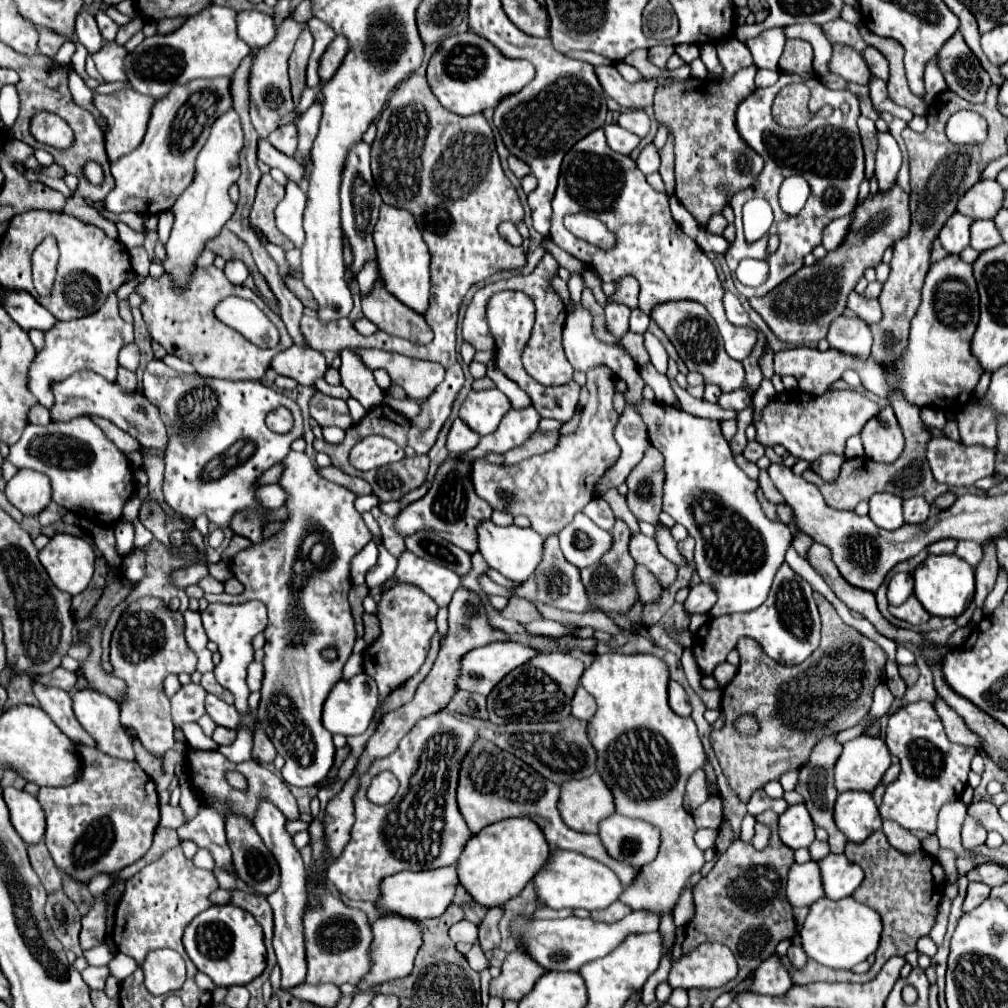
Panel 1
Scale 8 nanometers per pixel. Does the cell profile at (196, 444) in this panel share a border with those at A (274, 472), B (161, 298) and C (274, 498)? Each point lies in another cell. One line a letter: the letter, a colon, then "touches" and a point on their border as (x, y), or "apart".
A: touches (263, 472)
B: touches (226, 379)
C: touches (255, 496)

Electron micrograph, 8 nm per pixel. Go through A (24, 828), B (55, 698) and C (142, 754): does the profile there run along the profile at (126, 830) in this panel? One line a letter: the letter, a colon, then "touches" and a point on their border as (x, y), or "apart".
A: touches (44, 816)
B: touches (86, 746)
C: touches (144, 770)

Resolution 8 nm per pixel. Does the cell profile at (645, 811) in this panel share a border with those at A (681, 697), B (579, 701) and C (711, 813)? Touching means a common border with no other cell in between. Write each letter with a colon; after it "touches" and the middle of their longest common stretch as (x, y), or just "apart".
A: touches (671, 707)
B: touches (593, 697)
C: touches (694, 820)

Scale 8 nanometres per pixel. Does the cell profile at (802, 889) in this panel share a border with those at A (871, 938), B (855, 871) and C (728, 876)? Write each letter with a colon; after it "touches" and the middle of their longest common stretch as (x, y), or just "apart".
A: touches (816, 901)
B: touches (821, 879)
C: touches (786, 885)

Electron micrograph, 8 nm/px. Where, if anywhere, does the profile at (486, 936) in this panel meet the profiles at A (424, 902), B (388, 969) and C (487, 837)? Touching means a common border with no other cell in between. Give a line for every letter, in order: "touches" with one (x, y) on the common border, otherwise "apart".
A: apart
B: apart
C: touches (495, 905)

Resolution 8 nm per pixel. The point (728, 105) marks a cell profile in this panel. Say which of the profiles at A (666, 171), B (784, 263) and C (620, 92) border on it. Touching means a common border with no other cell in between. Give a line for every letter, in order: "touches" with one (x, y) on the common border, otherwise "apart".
A: touches (674, 162)
B: touches (749, 147)
C: touches (653, 94)

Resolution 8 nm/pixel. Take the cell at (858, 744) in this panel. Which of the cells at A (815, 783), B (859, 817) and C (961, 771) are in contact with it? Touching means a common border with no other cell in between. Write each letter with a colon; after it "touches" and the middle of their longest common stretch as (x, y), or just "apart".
A: touches (833, 771)
B: touches (856, 789)
C: touches (888, 747)

